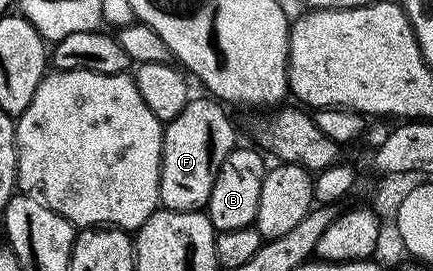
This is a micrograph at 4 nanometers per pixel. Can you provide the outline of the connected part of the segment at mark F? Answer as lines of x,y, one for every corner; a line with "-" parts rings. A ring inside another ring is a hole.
190,98
183,113
164,124
159,181
160,206
164,210
199,211
208,208
213,175
219,173
219,165
223,165
227,153
231,153
238,142
233,123
225,112
228,110
218,100
204,98

